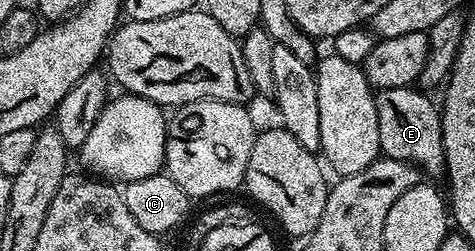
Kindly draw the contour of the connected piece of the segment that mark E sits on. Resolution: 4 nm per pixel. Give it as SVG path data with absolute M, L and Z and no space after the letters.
M395 87L382 89L376 94L379 125L380 152L390 157L393 161L407 161L410 165L417 166L422 174L430 173L431 176L442 176L445 173L445 148L441 142L441 110L429 98L430 94L420 91L415 87Z

